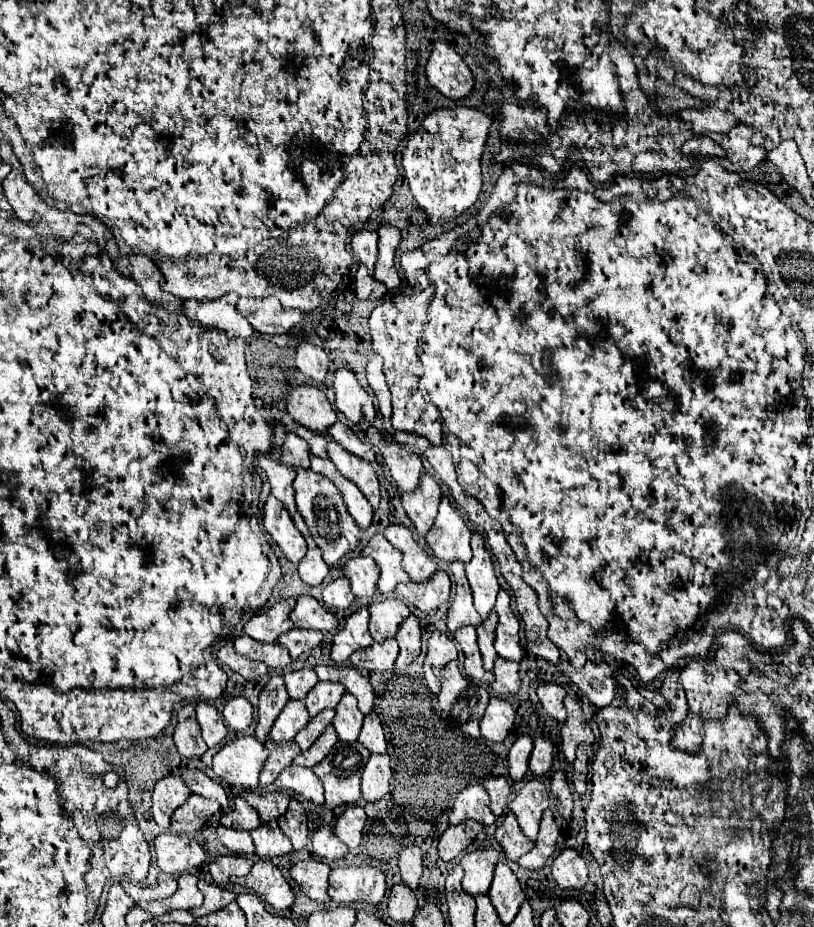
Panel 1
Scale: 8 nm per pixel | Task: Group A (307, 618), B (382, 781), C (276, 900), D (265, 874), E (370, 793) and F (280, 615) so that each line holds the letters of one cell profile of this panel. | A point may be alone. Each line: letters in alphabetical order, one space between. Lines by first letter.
A
B E
C D
F

